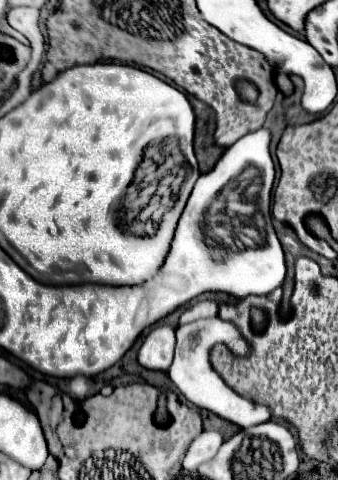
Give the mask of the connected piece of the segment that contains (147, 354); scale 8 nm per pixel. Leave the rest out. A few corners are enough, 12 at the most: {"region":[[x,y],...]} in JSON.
{"region":[[158,326],[142,342],[138,362],[166,372],[176,346],[174,328]]}

